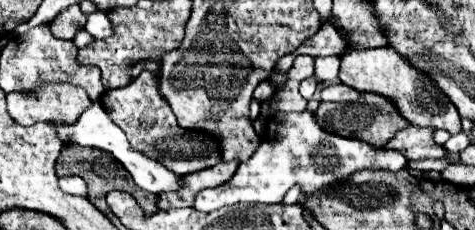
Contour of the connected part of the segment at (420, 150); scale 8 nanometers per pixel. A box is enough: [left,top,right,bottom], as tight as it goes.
[385,125,459,163]

